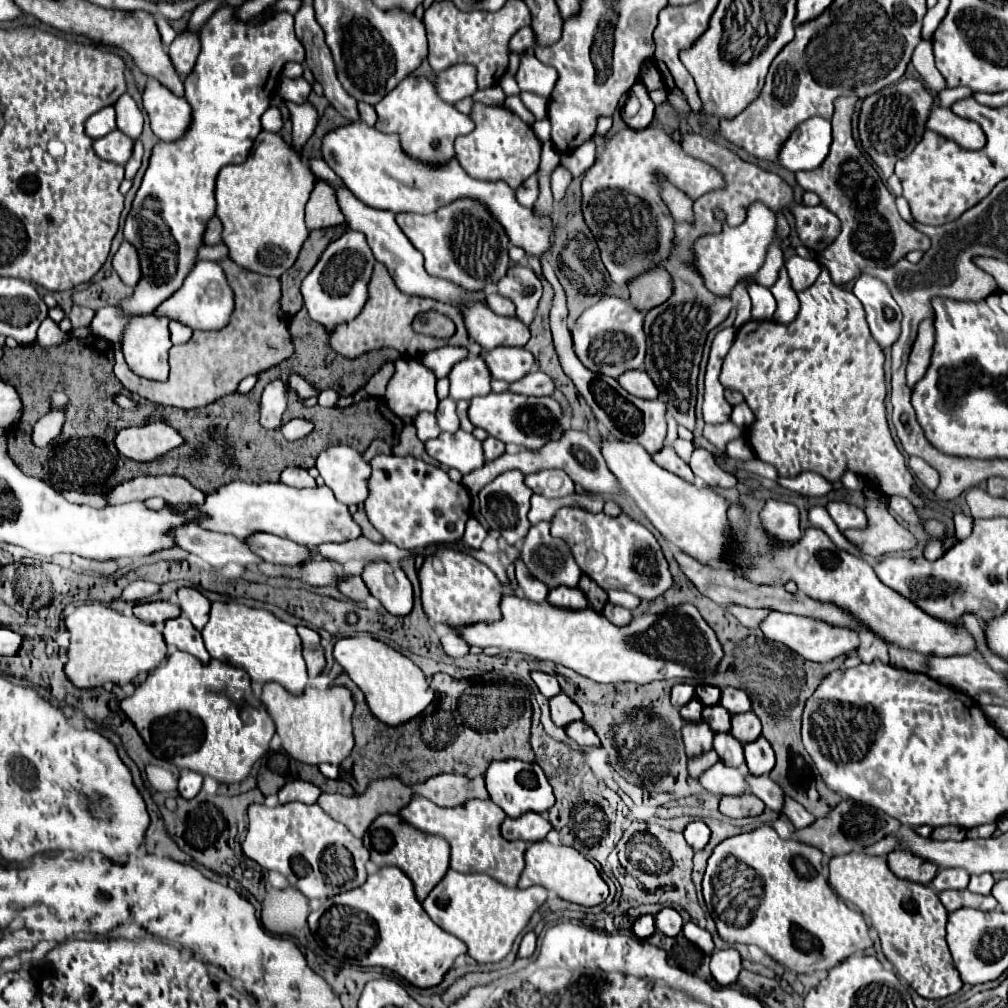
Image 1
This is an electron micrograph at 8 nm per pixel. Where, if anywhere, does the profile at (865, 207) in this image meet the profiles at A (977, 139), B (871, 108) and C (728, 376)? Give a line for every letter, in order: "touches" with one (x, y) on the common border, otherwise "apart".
A: apart
B: touches (869, 161)
C: touches (831, 277)

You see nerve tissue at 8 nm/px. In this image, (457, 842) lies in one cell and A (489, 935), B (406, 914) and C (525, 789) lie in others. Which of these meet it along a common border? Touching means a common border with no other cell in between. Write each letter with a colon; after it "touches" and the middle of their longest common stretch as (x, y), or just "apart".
A: touches (485, 874)
B: apart
C: touches (498, 806)

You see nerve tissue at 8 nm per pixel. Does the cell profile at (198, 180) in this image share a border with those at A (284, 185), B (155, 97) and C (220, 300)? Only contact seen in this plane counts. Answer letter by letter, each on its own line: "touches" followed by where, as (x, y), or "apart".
A: touches (230, 164)
B: touches (187, 127)
C: touches (176, 290)

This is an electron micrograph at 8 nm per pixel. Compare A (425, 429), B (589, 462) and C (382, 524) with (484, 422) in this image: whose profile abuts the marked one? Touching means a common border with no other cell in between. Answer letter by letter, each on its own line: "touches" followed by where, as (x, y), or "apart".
A: apart
B: touches (543, 445)
C: apart

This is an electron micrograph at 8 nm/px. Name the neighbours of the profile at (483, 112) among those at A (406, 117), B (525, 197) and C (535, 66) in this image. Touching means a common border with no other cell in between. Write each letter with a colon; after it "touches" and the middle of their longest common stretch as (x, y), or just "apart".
A: touches (464, 134)
B: touches (525, 180)
C: apart

